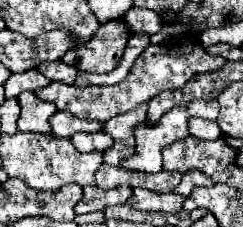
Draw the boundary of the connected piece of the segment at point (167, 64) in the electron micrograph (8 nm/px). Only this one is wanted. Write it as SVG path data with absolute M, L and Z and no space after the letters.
M193 38L165 40L161 44L147 46L141 58L137 58L137 64L133 64L133 70L129 70L129 78L125 78L119 84L79 88L79 86L65 84L65 82L51 82L49 86L37 90L35 94L45 102L53 102L57 110L67 110L77 118L105 122L117 114L133 110L141 102L149 102L163 90L177 90L185 86L185 82L193 74L213 72L213 70L219 70L223 64L225 64L225 58L213 58L211 54L207 54L199 40L193 40Z

